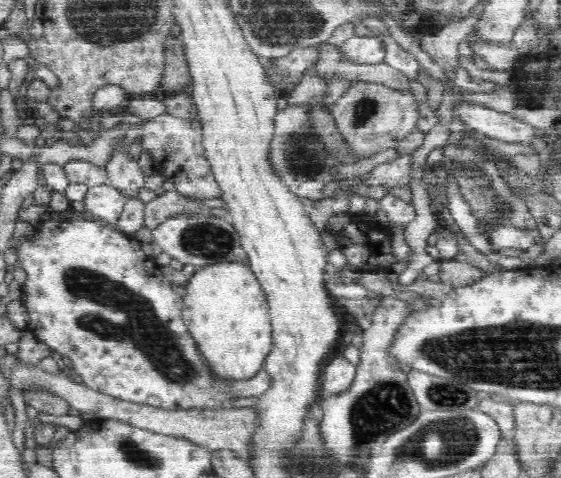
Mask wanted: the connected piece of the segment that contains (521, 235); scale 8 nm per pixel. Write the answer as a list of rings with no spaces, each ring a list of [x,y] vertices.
[[[498,225],[488,233],[489,241],[493,243],[493,249],[515,248],[527,251],[533,244],[537,244],[538,229],[519,229],[509,225]]]

